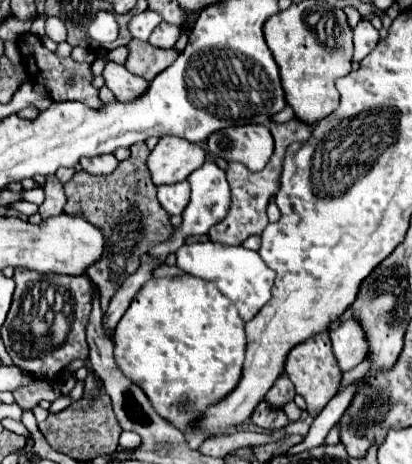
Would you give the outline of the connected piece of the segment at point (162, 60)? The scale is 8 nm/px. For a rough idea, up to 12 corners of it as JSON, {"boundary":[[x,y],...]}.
{"boundary":[[146,41],[128,43],[126,67],[150,81],[178,57]]}

